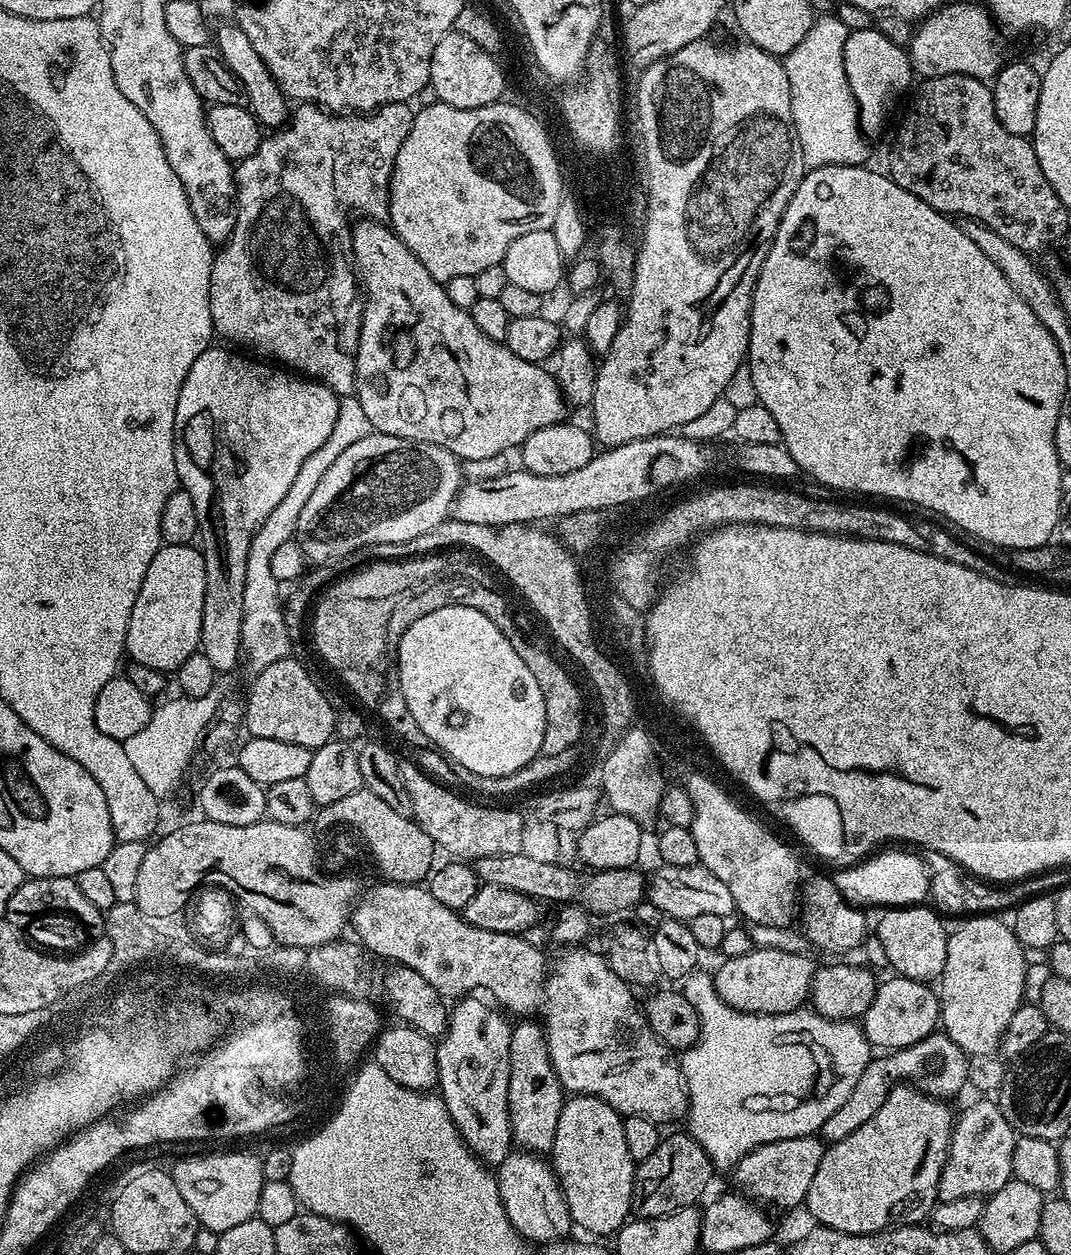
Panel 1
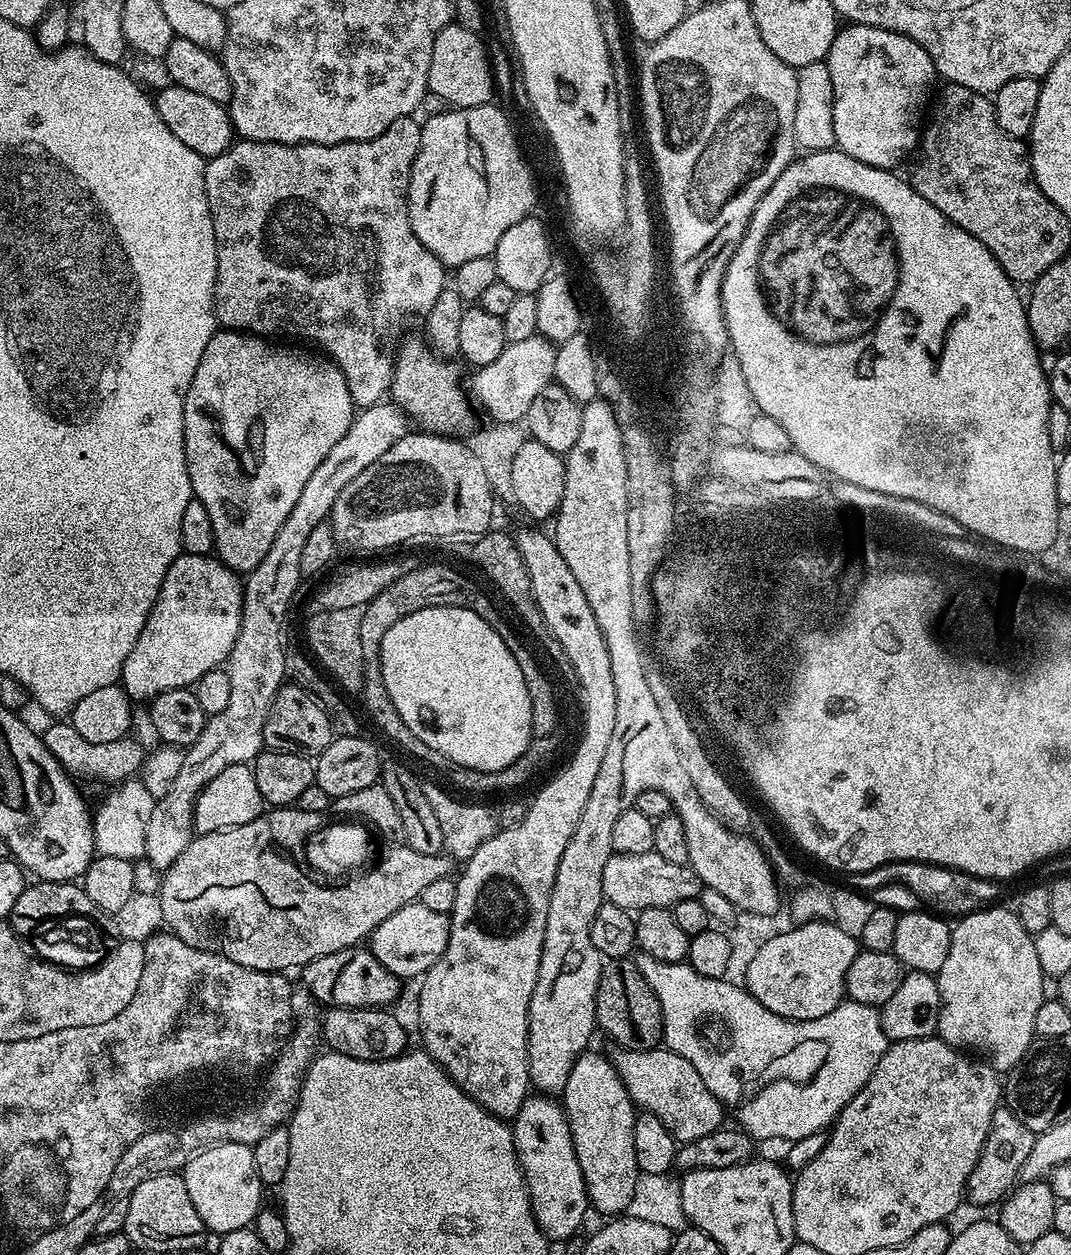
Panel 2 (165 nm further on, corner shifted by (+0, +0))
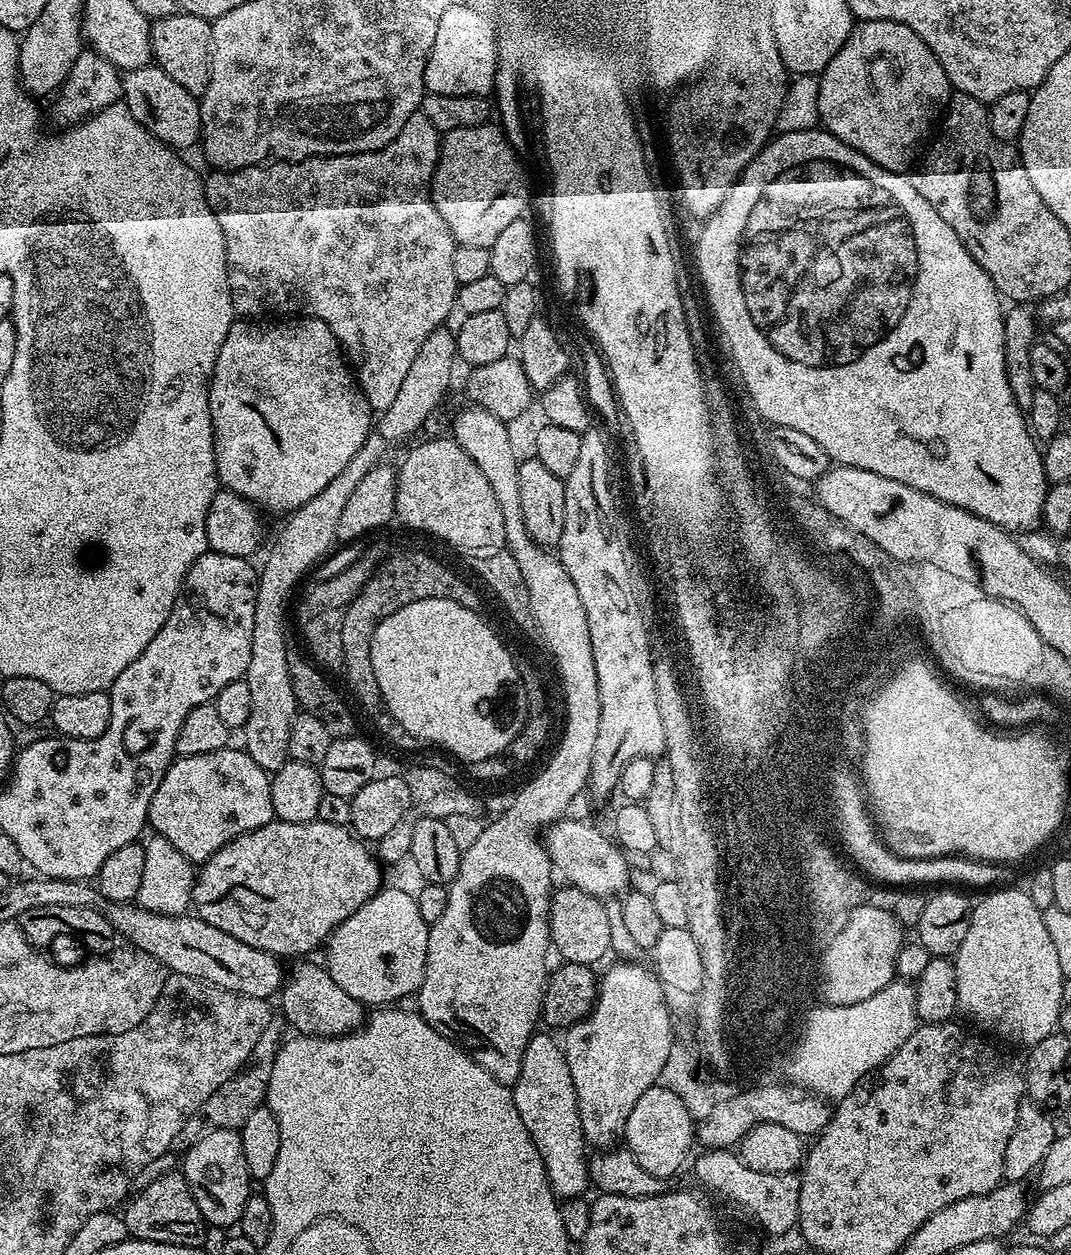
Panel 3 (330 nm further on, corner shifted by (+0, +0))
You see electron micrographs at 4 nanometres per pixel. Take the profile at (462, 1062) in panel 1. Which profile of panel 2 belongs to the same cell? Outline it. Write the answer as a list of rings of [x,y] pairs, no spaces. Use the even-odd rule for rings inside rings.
[[[524,528],[514,536],[518,546],[518,554],[522,554],[522,562],[528,571],[531,596],[535,598],[538,610],[544,619],[544,627],[550,635],[561,644],[565,656],[568,657],[570,666],[576,671],[576,683],[578,685],[578,701],[584,707],[584,733],[580,736],[580,745],[576,744],[574,751],[567,757],[568,765],[537,794],[527,805],[527,812],[520,825],[500,828],[463,865],[464,868],[455,877],[456,893],[454,894],[454,906],[450,913],[450,938],[446,942],[446,950],[434,966],[424,973],[420,984],[420,1036],[424,1039],[423,1051],[430,1053],[444,1069],[448,1071],[448,1077],[457,1084],[463,1092],[474,1098],[490,1114],[494,1114],[500,1120],[509,1122],[515,1120],[518,1110],[522,1110],[525,1100],[530,1095],[530,1081],[528,1079],[528,1011],[530,1010],[530,994],[534,994],[534,982],[538,982],[538,962],[542,958],[542,938],[546,934],[546,914],[550,910],[550,894],[554,890],[554,874],[558,874],[558,862],[562,858],[562,850],[566,850],[566,842],[570,842],[570,834],[574,834],[574,826],[578,826],[578,818],[582,818],[582,810],[586,806],[586,798],[590,798],[590,790],[594,787],[594,778],[598,778],[598,766],[602,757],[606,754],[606,746],[610,746],[610,734],[614,734],[614,714],[616,713],[616,691],[614,690],[614,673],[610,670],[610,650],[606,650],[606,638],[602,638],[602,630],[598,626],[598,618],[594,618],[594,610],[590,610],[590,602],[586,602],[586,594],[582,594],[582,586],[566,566],[566,558],[558,550],[555,539],[536,528]]]

